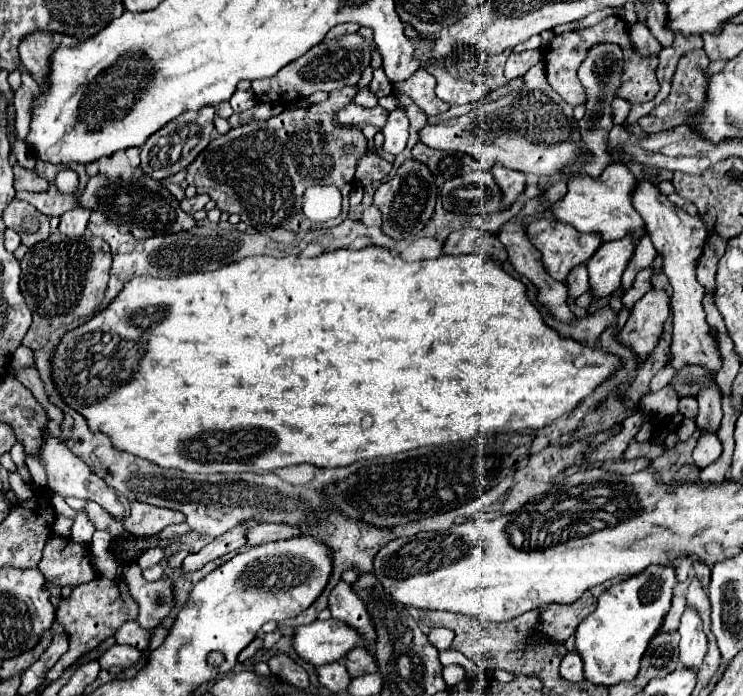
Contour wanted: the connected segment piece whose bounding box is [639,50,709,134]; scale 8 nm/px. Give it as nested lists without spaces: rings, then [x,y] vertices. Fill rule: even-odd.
[[[703,50],[691,52],[679,60],[673,82],[671,82],[671,94],[663,102],[665,112],[663,114],[653,112],[639,120],[639,126],[645,134],[665,132],[665,130],[669,130],[669,126],[681,126],[681,124],[685,124],[685,120],[691,120],[691,116],[699,112],[699,106],[703,106],[703,102],[705,102],[705,92],[707,92],[707,82],[709,82],[709,78],[705,76],[707,66],[709,66],[709,58]]]

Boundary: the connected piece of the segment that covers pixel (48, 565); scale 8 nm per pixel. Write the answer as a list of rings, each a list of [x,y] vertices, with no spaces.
[[[51,536],[43,548],[39,570],[51,584],[79,586],[83,582],[91,582],[97,576],[91,560],[91,546],[81,546],[73,538]]]

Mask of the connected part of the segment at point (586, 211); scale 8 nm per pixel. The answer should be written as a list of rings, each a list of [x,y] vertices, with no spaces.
[[[615,162],[615,164],[607,166],[605,172],[597,180],[589,178],[589,176],[575,176],[569,180],[567,186],[569,186],[569,190],[567,190],[565,198],[559,200],[557,204],[541,202],[541,206],[551,210],[557,220],[575,226],[579,232],[597,232],[605,242],[631,236],[633,244],[639,244],[639,240],[647,234],[643,220],[631,202],[637,180],[625,164]]]

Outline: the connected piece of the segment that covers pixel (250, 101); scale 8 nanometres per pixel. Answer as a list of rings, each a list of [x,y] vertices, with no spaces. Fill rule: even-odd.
[[[237,90],[237,92],[233,94],[233,98],[229,100],[229,104],[231,104],[233,112],[243,112],[243,110],[247,110],[247,108],[253,108],[253,106],[257,104],[257,98],[255,98],[255,94],[249,92],[249,90]]]

